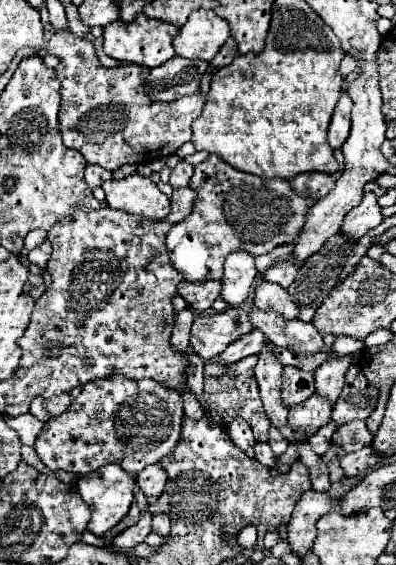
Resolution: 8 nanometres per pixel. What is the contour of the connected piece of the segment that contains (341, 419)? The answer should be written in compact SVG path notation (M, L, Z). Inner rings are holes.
M351 366L345 376L345 388L333 406L331 420L341 426L351 420L367 420L377 406L377 388L369 388L359 366Z

